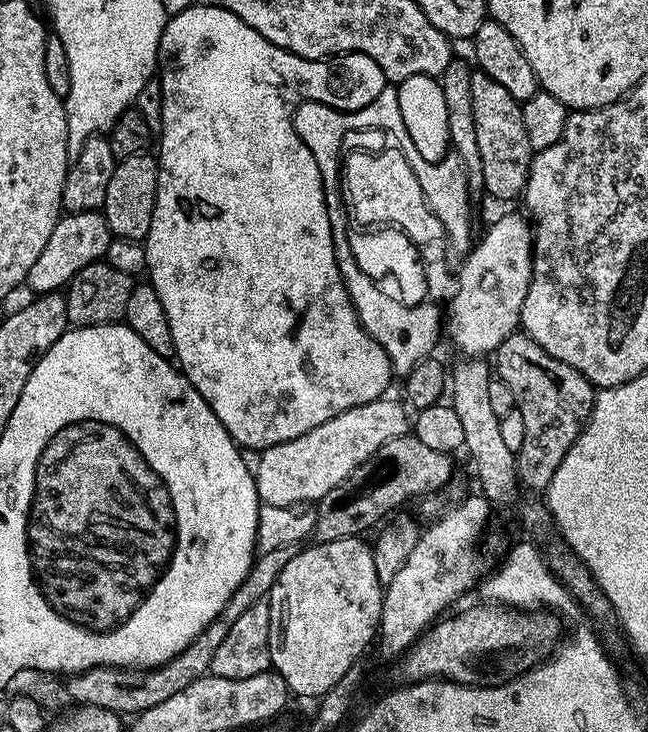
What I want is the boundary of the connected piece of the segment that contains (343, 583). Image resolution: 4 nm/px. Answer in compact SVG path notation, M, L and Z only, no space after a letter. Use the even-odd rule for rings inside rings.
M351 536L334 542L313 543L313 548L301 547L286 570L272 587L266 601L270 610L270 658L272 668L284 679L289 693L296 696L321 698L338 682L346 670L359 661L368 643L375 641L384 605L384 588L374 570L371 547L363 539Z

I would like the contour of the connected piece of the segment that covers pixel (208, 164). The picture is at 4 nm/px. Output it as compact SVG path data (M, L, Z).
M193 2L189 8L181 12L174 12L169 15L166 26L162 30L162 38L160 39L160 59L158 61L158 81L160 80L160 152L158 151L158 163L160 173L158 174L158 190L156 191L156 205L154 206L154 218L150 222L150 230L148 231L148 239L144 244L146 250L146 265L147 279L154 286L154 290L158 290L158 298L162 298L162 310L166 310L166 318L170 322L170 334L174 334L174 350L176 351L174 360L178 365L185 378L194 386L194 390L198 390L198 394L202 394L202 398L210 406L210 410L214 410L214 414L218 418L218 422L222 422L222 426L236 441L241 449L259 448L261 450L270 446L278 446L282 442L290 442L291 439L302 437L302 434L307 434L310 430L314 430L316 426L322 425L324 422L330 421L343 411L348 411L352 407L362 406L364 403L374 402L383 397L388 391L388 383L394 380L392 371L392 363L386 354L386 350L382 350L382 346L378 346L378 342L371 336L368 331L360 324L358 314L352 305L350 294L344 285L342 274L338 270L338 262L334 254L334 242L330 234L330 214L326 214L326 198L324 197L324 183L322 182L322 174L318 170L318 162L314 158L314 154L310 154L310 150L306 146L306 142L302 142L302 138L298 138L298 134L292 125L292 115L296 113L298 105L306 100L314 102L322 102L328 104L332 108L337 108L341 112L357 112L366 106L370 106L370 102L374 102L374 98L378 98L378 94L382 94L382 90L386 86L386 81L382 70L378 66L378 62L374 62L374 58L370 58L361 52L346 52L339 56L325 58L322 60L307 60L293 52L287 52L285 48L274 46L274 42L270 42L266 38L262 38L262 34L258 34L258 30L254 30L250 26L246 26L246 22L242 22L242 18L238 18L230 10L219 8L218 6L210 6L207 2Z

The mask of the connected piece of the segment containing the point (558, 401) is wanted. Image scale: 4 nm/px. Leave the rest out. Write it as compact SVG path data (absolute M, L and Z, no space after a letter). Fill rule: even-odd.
M517 330L498 346L494 353L494 372L514 394L517 410L522 414L526 435L522 450L516 453L516 479L534 491L543 493L554 478L562 458L580 437L596 401L597 389L574 366L546 354L538 342Z

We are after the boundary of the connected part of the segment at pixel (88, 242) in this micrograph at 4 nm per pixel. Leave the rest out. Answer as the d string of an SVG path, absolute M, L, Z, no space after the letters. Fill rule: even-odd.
M103 211L70 212L61 215L53 232L50 233L46 247L42 249L42 254L38 254L34 266L30 266L26 288L29 288L32 294L60 292L71 282L74 274L78 274L78 270L104 260L106 250L113 238Z

